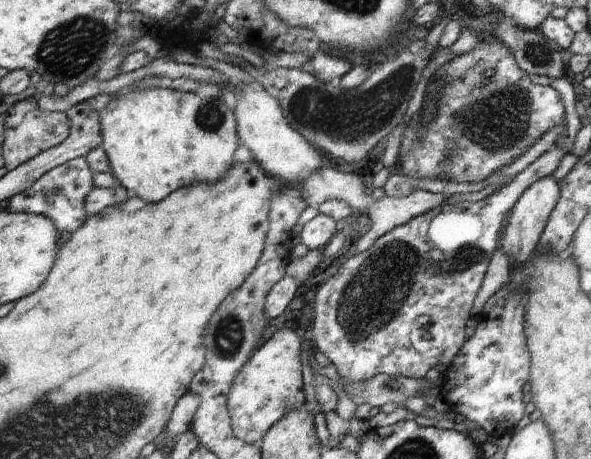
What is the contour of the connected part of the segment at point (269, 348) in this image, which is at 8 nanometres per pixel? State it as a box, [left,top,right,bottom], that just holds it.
[230,328,310,443]

